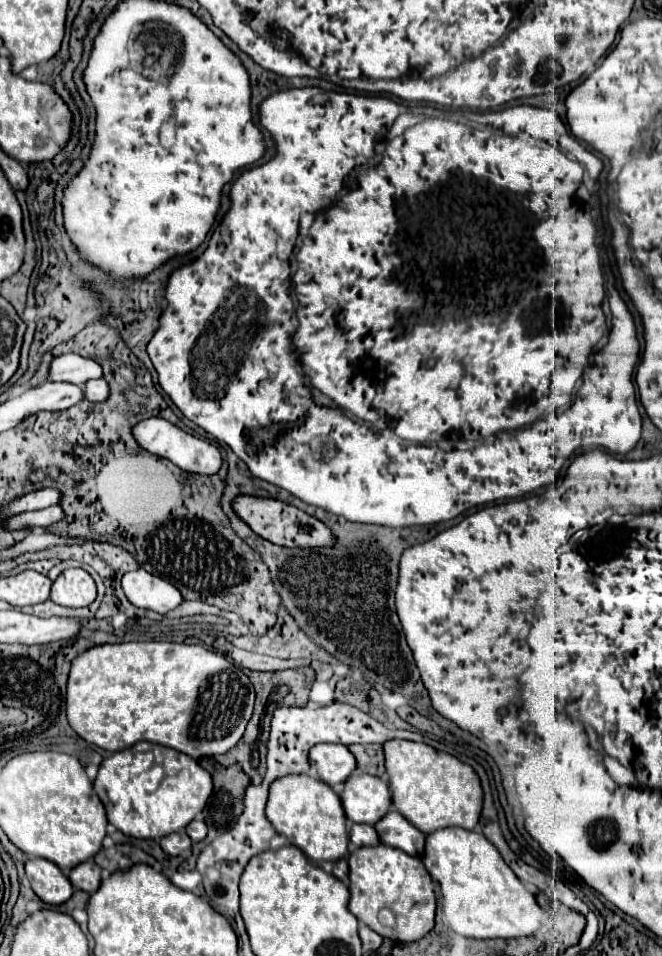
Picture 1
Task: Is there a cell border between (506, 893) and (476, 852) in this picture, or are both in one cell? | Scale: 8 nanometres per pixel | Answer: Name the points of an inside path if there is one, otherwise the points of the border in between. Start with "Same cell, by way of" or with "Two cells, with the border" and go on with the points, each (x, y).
Same cell, by way of (492, 872)

